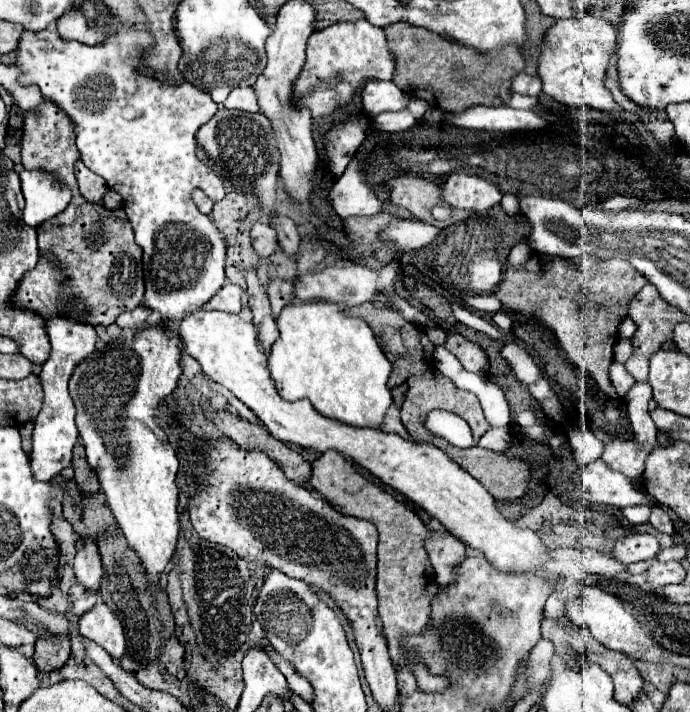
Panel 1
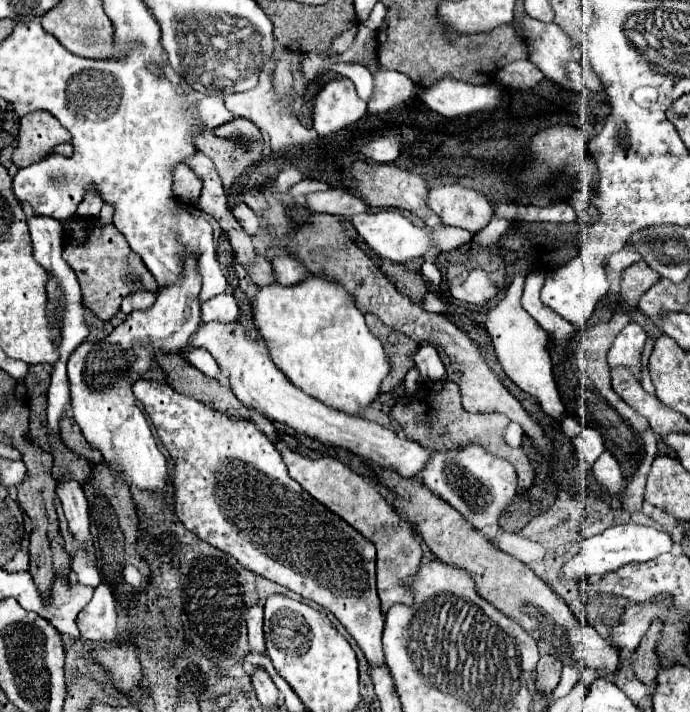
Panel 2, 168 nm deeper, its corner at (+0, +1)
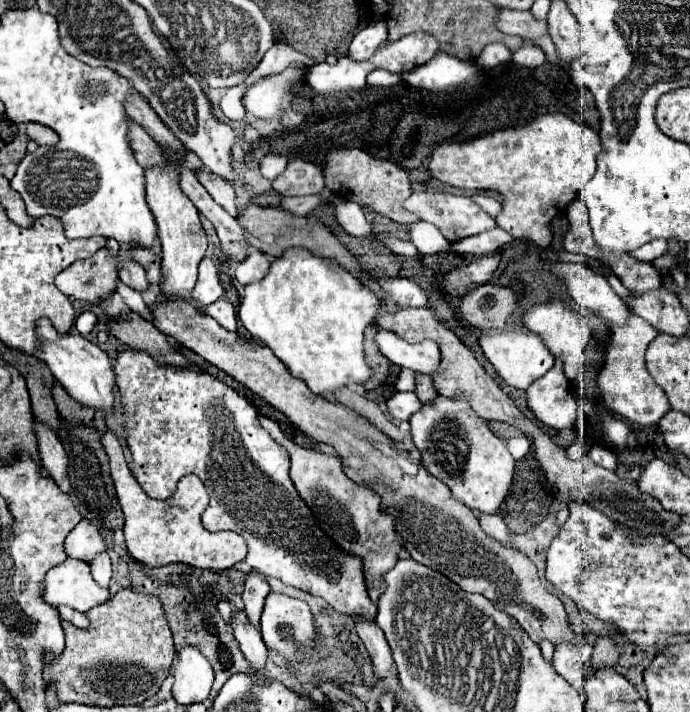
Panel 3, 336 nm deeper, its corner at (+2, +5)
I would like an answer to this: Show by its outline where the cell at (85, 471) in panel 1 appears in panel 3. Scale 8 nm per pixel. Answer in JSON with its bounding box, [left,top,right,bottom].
[52,383,94,423]

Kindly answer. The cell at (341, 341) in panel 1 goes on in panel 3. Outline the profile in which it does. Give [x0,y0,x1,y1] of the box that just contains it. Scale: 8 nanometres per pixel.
[238,247,426,395]

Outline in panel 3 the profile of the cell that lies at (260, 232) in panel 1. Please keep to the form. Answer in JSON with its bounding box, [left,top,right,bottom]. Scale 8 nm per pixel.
[194,169,238,215]

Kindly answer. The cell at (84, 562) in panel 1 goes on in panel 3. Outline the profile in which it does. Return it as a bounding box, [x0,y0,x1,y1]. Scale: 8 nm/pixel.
[34,419,70,491]

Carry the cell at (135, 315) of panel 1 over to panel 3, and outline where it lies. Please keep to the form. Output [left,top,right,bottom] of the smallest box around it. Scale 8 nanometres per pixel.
[118,259,148,293]

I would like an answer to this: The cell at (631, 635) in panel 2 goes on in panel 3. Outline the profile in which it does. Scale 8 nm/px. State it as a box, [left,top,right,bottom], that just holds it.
[592,637,618,665]

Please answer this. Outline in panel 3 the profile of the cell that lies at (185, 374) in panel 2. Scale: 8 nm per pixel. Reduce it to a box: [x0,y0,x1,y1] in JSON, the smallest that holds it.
[106,311,198,369]

